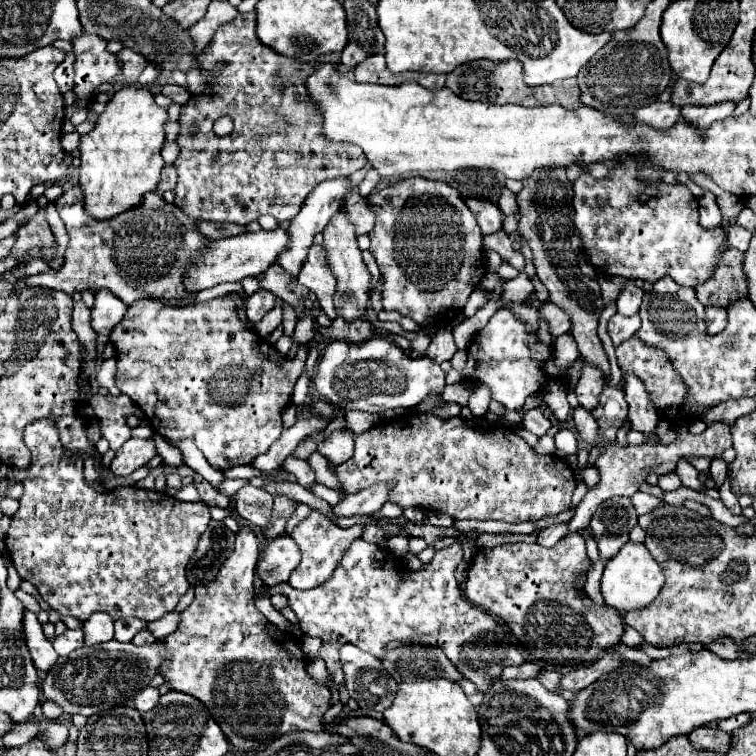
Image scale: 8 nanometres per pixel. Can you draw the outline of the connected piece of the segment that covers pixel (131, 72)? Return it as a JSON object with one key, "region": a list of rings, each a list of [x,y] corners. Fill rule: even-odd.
{"region":[[[123,48],[116,56],[120,60],[123,77],[125,77],[127,81],[135,83],[135,81],[139,79],[141,71],[143,71],[145,65],[147,65],[147,59],[141,57],[139,53],[135,53],[135,51],[129,48]]]}

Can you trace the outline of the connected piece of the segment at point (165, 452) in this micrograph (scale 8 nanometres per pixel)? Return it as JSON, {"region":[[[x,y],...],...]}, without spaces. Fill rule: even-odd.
{"region":[[[155,434],[153,438],[156,445],[156,451],[163,457],[165,464],[172,466],[180,466],[184,464],[179,449],[159,434]]]}

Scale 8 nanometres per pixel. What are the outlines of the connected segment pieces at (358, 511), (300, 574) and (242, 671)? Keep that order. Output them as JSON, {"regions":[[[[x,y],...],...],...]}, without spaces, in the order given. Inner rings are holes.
{"regions":[[[[387,481],[385,485],[371,485],[369,489],[363,489],[355,495],[345,495],[339,505],[333,507],[337,515],[375,515],[387,501],[389,501],[389,489],[393,489],[393,483]]],[[[311,511],[311,513],[291,531],[291,537],[295,539],[295,543],[299,545],[301,553],[303,553],[303,559],[301,559],[299,567],[291,573],[291,579],[289,579],[291,587],[295,587],[295,589],[313,589],[313,587],[325,583],[325,581],[333,575],[333,571],[335,571],[337,563],[341,561],[345,549],[349,549],[349,545],[351,545],[355,539],[359,539],[361,535],[363,535],[363,525],[361,525],[361,523],[357,523],[357,525],[353,525],[353,527],[349,527],[349,529],[341,529],[341,527],[333,525],[323,513]]],[[[241,527],[237,539],[235,539],[235,549],[231,553],[231,557],[225,559],[225,563],[221,565],[217,577],[209,583],[209,585],[199,585],[195,587],[195,599],[193,603],[181,613],[181,621],[179,621],[179,627],[177,631],[173,631],[171,635],[163,637],[161,641],[165,643],[165,655],[163,655],[163,663],[159,667],[159,673],[165,677],[167,685],[171,691],[181,691],[181,693],[187,693],[187,695],[193,695],[197,697],[207,709],[209,713],[213,715],[213,719],[217,721],[217,725],[221,727],[221,731],[225,733],[225,737],[229,739],[229,743],[239,749],[239,751],[265,751],[277,737],[285,735],[285,733],[291,733],[291,731],[323,731],[323,713],[329,709],[329,697],[331,697],[331,691],[327,685],[323,683],[317,683],[315,679],[309,677],[309,673],[305,671],[305,665],[307,665],[307,657],[305,653],[301,651],[299,643],[295,645],[291,637],[287,637],[277,625],[269,623],[253,605],[253,577],[255,577],[255,565],[257,565],[257,559],[259,559],[259,539],[255,535],[255,531],[251,527]]]]}

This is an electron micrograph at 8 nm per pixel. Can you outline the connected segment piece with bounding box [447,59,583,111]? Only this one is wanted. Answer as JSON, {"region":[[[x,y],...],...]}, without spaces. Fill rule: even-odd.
{"region":[[[471,61],[459,65],[453,73],[447,75],[447,87],[469,101],[491,101],[493,105],[523,105],[523,107],[545,107],[545,105],[563,105],[565,109],[579,109],[583,103],[579,99],[579,85],[575,79],[565,79],[563,83],[553,83],[549,87],[529,87],[523,83],[523,69],[519,61]]]}

